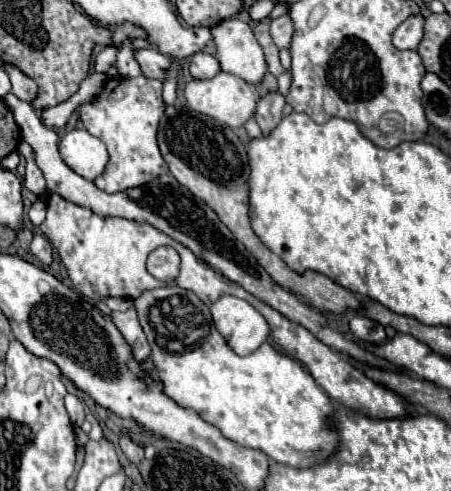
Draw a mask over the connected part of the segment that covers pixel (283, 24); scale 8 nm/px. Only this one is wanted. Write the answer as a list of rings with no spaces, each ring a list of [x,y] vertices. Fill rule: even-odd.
[[[289,16],[271,20],[271,38],[277,48],[289,48],[291,36],[293,36],[293,24],[291,24]]]

